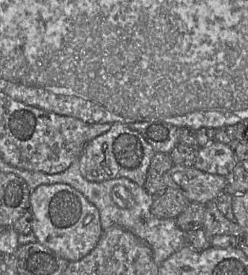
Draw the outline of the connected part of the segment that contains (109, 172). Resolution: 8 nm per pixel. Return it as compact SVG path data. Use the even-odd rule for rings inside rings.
M114 122L107 132L86 143L79 157L80 172L85 179L91 182L101 182L115 178L127 178L143 187L154 155L155 151L152 146L140 133L131 129L129 124Z

